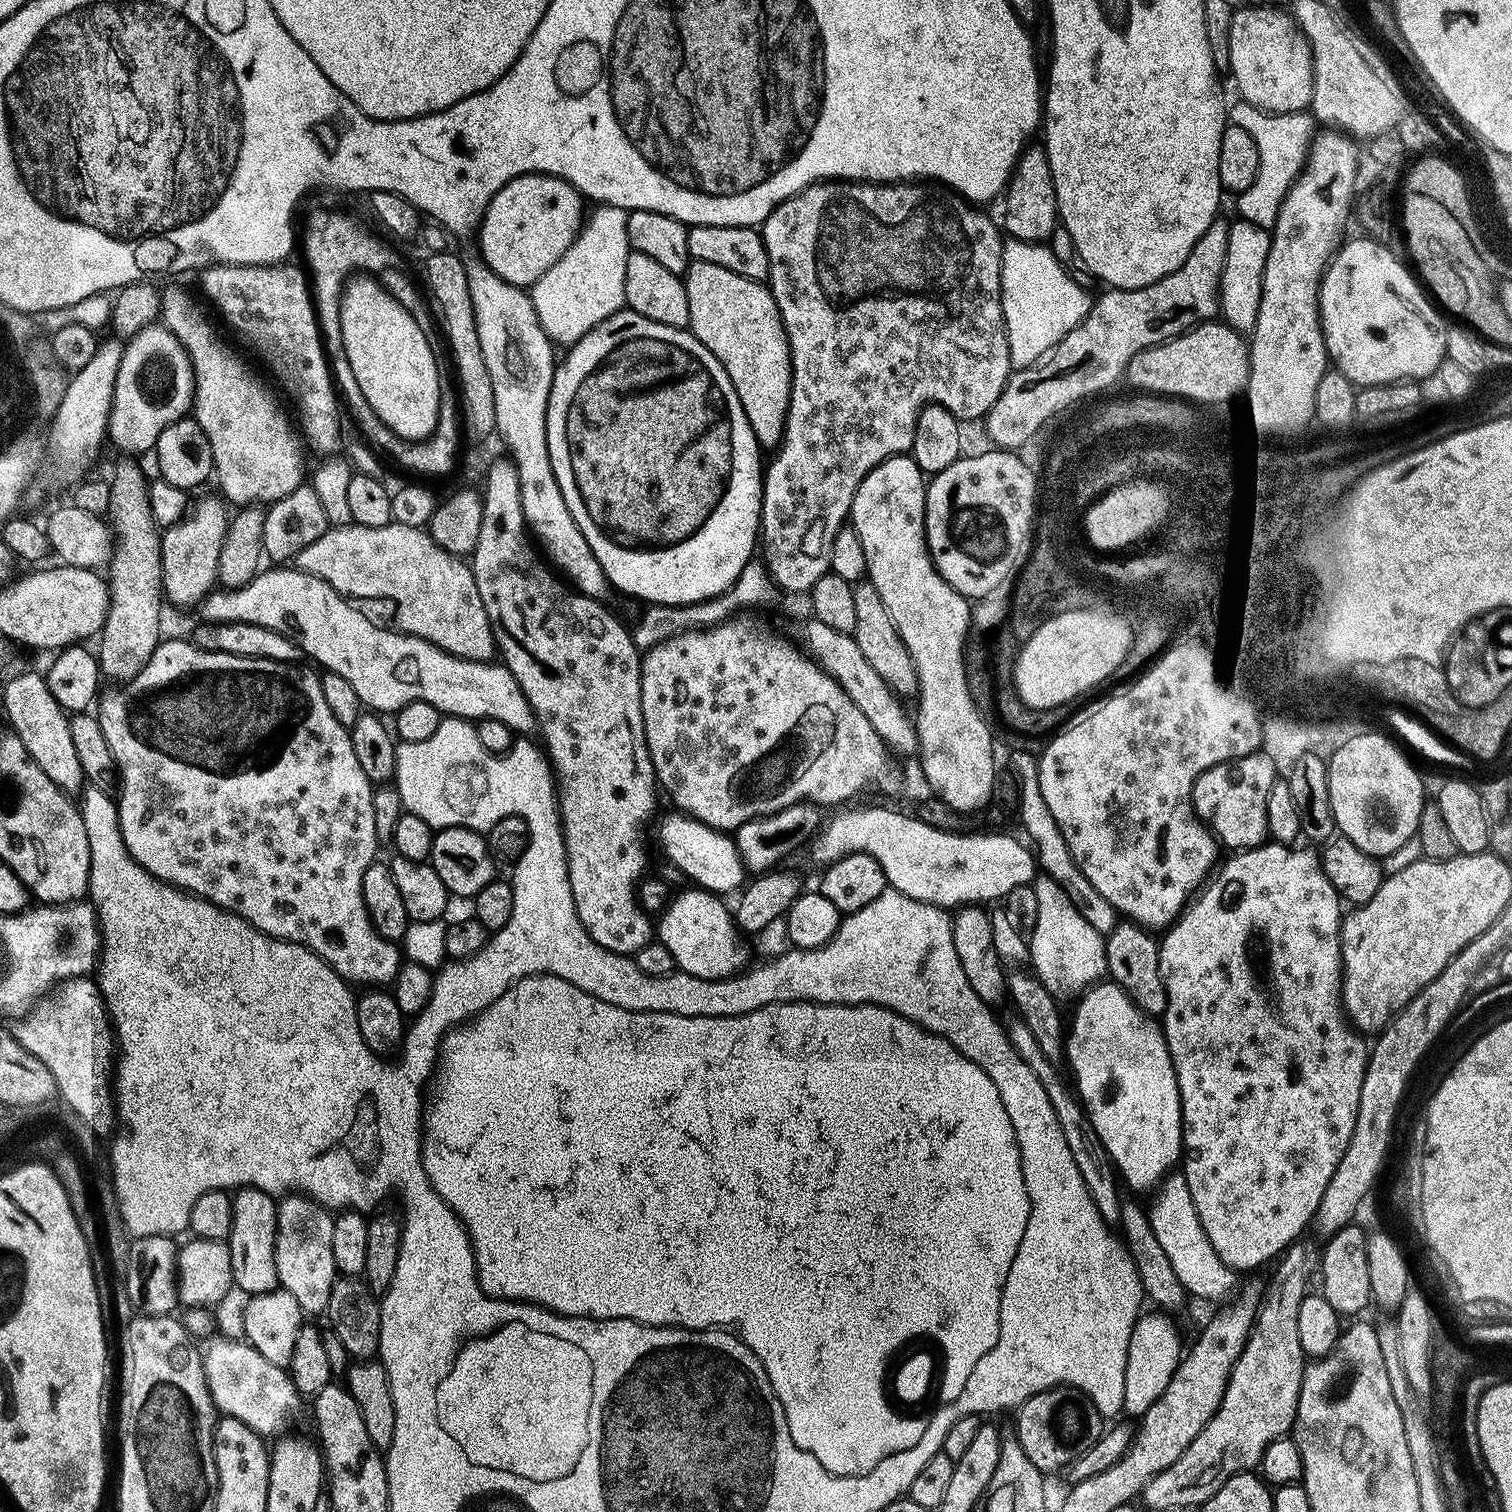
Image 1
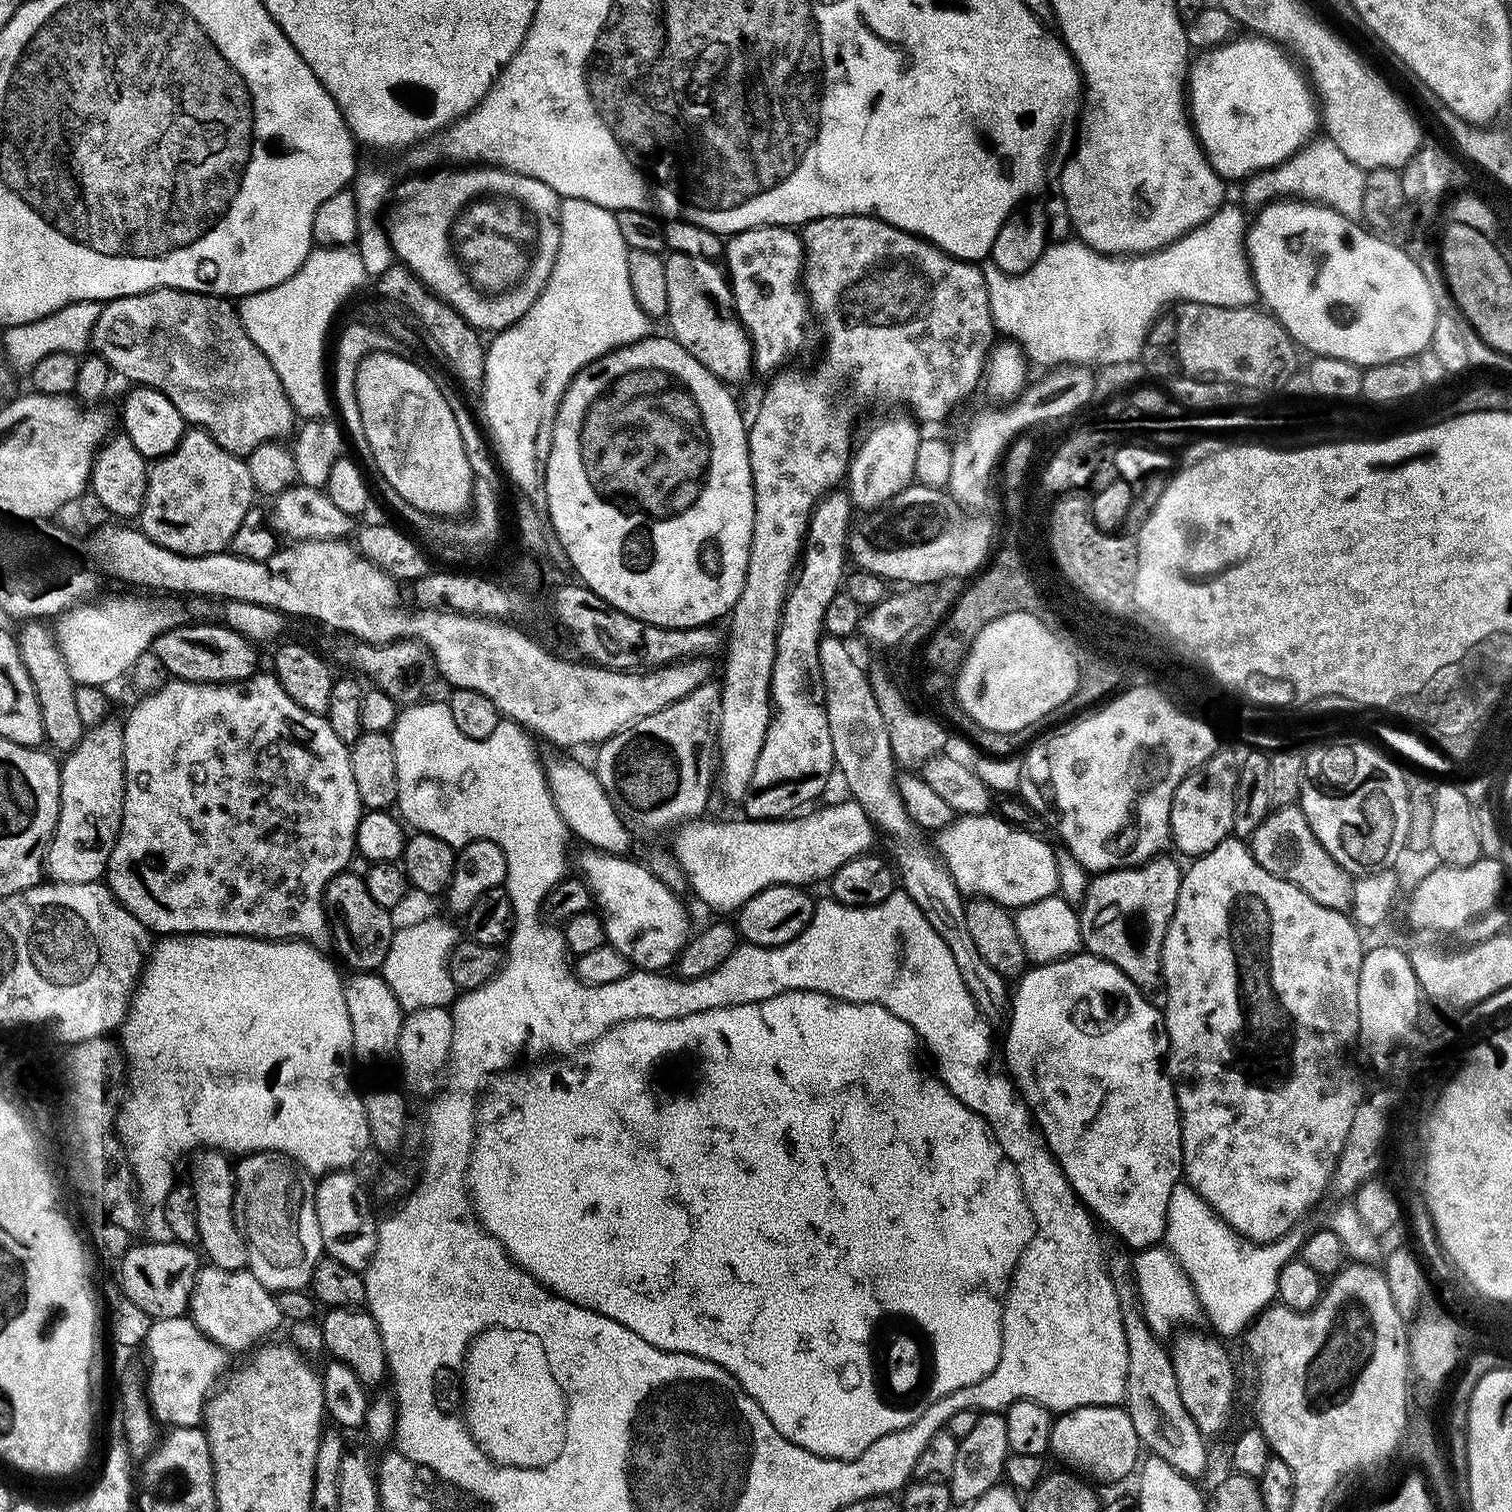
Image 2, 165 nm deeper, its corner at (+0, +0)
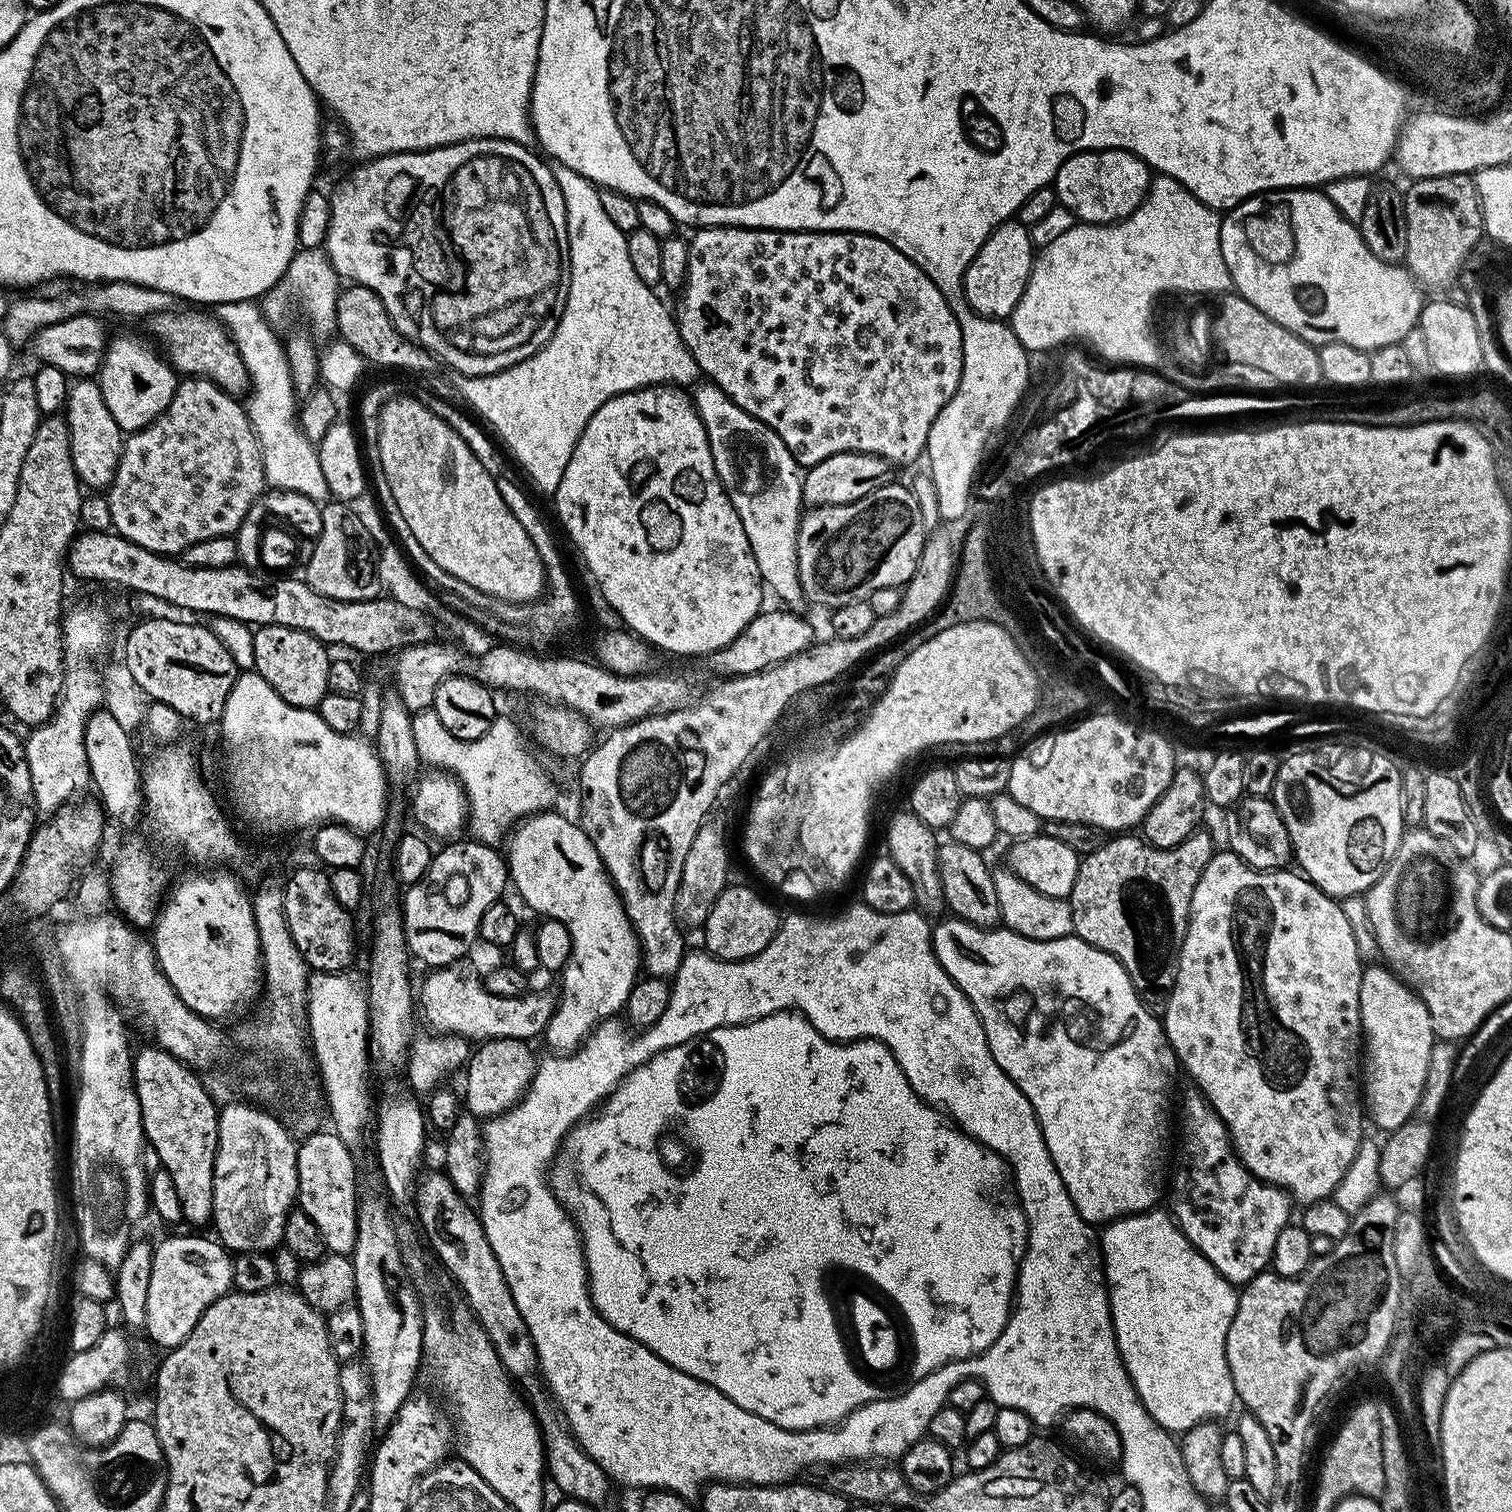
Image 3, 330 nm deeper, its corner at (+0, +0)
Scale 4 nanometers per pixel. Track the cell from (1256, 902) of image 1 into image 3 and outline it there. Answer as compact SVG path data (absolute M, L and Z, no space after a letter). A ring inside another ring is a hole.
M1231 850L1223 851L1217 851L1212 855L1206 870L1202 870L1202 878L1198 878L1198 886L1194 886L1188 929L1182 942L1176 981L1166 996L1172 1008L1166 1009L1164 1016L1162 1012L1164 1032L1176 1052L1179 1067L1188 1071L1188 1076L1192 1079L1189 1081L1200 1089L1208 1105L1218 1113L1227 1126L1232 1146L1245 1170L1263 1180L1265 1184L1284 1189L1297 1205L1316 1204L1319 1200L1329 1199L1335 1193L1338 1182L1342 1182L1342 1174L1350 1170L1350 1162L1354 1162L1354 1154L1360 1141L1366 1136L1366 1108L1362 1103L1360 1027L1362 961L1358 954L1358 942L1354 942L1354 930L1350 930L1350 921L1346 919L1341 901L1325 894L1307 876L1296 870L1259 872L1257 868L1243 864Z

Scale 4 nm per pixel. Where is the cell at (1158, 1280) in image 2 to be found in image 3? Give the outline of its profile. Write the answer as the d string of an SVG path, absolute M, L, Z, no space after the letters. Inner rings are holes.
M1153 1210L1151 1212L1139 1212L1137 1216L1123 1216L1121 1220L1113 1220L1111 1224L1099 1233L1098 1243L1104 1269L1104 1282L1108 1286L1108 1301L1110 1302L1110 1314L1114 1326L1114 1338L1120 1351L1122 1362L1128 1371L1130 1382L1146 1410L1158 1422L1160 1428L1173 1434L1189 1432L1195 1424L1215 1421L1216 1416L1224 1416L1231 1410L1232 1404L1237 1403L1236 1391L1230 1378L1230 1366L1226 1362L1226 1334L1230 1330L1230 1322L1236 1313L1238 1292L1234 1285L1227 1280L1204 1255L1195 1248L1180 1232L1180 1225L1167 1211Z

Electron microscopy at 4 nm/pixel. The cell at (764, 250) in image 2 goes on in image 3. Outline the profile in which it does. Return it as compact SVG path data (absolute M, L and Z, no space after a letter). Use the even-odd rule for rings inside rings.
M717 226L700 228L697 233L688 246L688 269L676 308L674 304L674 315L682 342L711 383L718 385L746 414L770 426L801 466L813 463L812 448L824 448L824 456L865 452L880 456L893 466L912 464L925 455L927 434L939 411L958 390L963 364L962 330L935 280L926 278L921 268L906 258L902 250L890 246L890 242L861 232L778 232L767 228Z

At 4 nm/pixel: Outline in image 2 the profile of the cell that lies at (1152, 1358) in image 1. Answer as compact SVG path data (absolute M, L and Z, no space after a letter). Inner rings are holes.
M1098 1404L1089 1408L1074 1408L1070 1412L1057 1415L1052 1421L1048 1447L1051 1455L1056 1455L1064 1463L1061 1465L1065 1469L1092 1482L1101 1480L1104 1484L1124 1480L1131 1472L1133 1475L1141 1459L1140 1452L1142 1453L1134 1422L1130 1422L1127 1411L1120 1406Z

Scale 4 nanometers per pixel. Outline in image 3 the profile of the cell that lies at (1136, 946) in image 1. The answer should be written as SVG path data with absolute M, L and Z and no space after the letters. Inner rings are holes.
M1197 830L1173 848L1156 848L1136 834L1120 834L1108 838L1101 848L1096 848L1080 861L1080 869L1074 878L1072 893L1066 897L1072 911L1072 931L1090 946L1113 956L1130 974L1133 986L1141 993L1167 993L1174 986L1180 961L1182 942L1188 929L1188 915L1192 905L1194 886L1202 878L1202 870L1214 854L1212 840Z

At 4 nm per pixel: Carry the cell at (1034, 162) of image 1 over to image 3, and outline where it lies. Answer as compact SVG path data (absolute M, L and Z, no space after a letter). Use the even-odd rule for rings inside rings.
M1015 218L1008 220L999 224L986 238L982 250L974 254L964 275L964 290L968 304L978 316L1007 321L1018 306L1034 263L1032 236L1028 232L1031 232L1029 225Z

